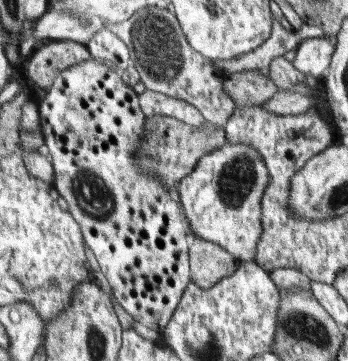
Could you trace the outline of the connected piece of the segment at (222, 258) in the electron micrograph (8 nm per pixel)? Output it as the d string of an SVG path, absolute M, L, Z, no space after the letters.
M198 235L191 247L191 277L198 287L207 289L220 279L232 275L238 267L238 260L216 242Z

